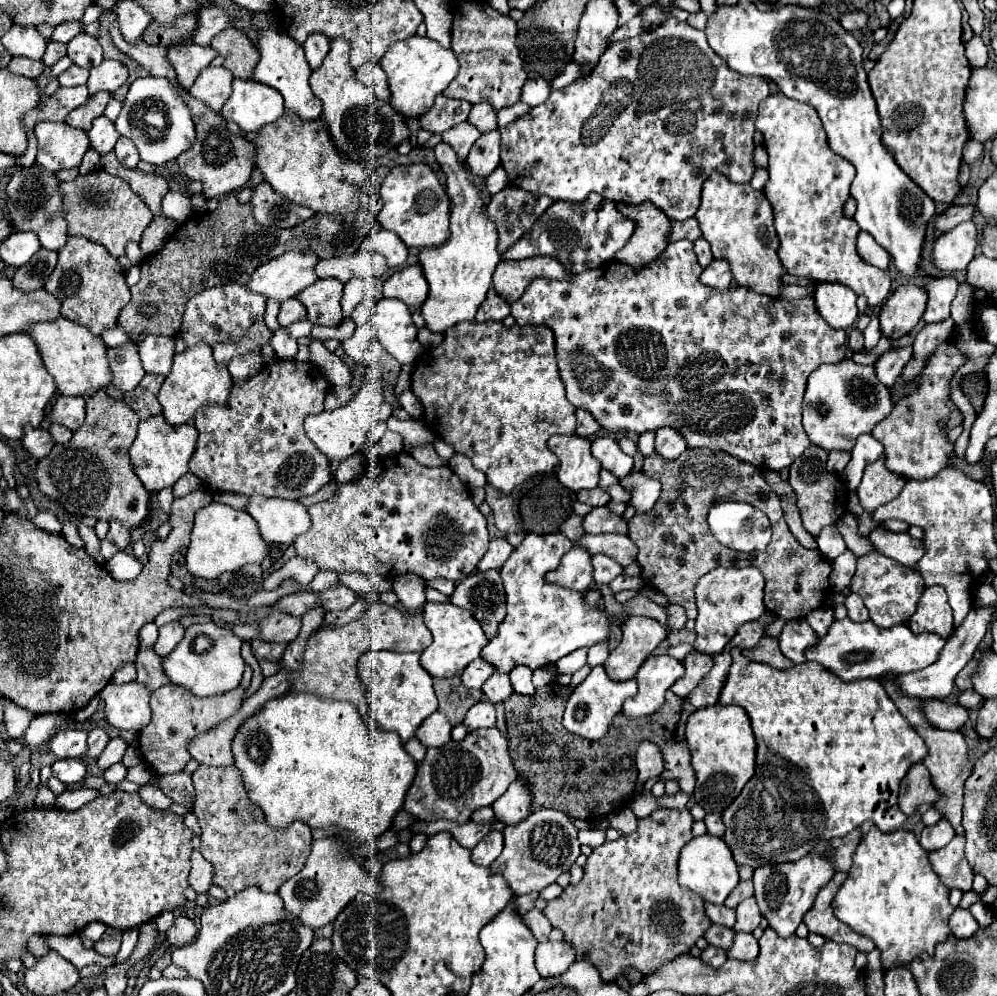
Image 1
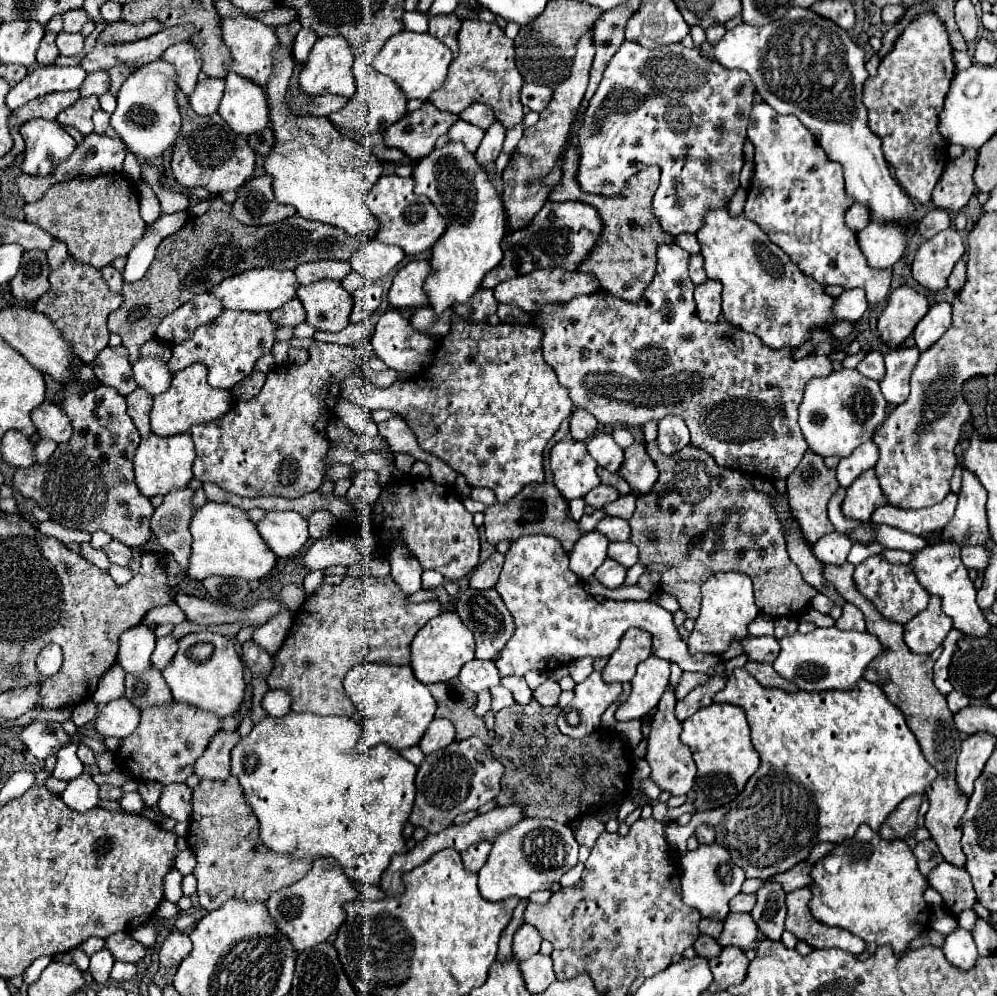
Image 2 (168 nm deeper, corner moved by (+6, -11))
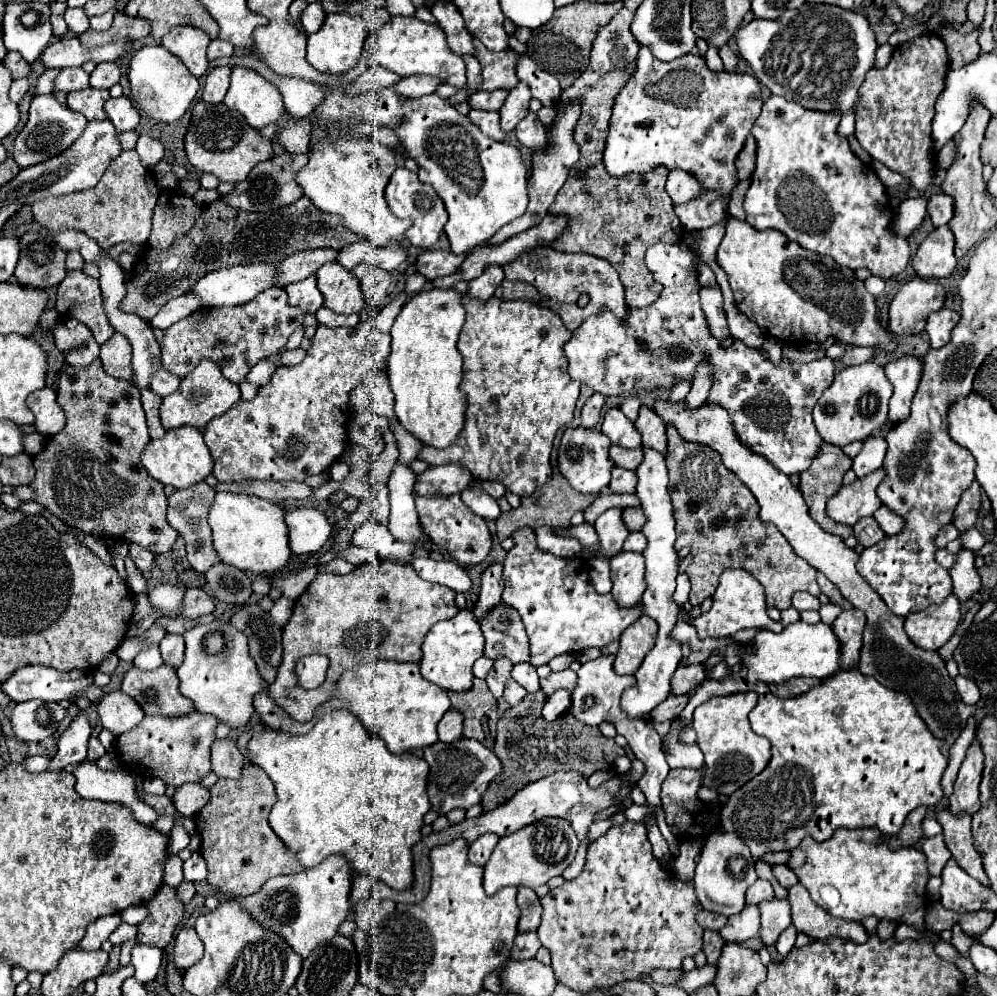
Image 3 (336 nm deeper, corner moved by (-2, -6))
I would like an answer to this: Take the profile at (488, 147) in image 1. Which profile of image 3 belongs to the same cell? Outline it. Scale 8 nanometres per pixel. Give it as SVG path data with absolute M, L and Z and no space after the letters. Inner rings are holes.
M519 83L513 91L509 91L503 107L499 109L499 115L501 115L501 127L505 133L513 131L515 125L527 115L529 111L529 89L525 83Z

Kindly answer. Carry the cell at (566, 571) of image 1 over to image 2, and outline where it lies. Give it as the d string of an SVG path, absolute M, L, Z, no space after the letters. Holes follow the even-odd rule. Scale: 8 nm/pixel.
M597 528L583 534L569 552L569 568L583 580L591 578L593 572L605 562L607 546L609 540Z

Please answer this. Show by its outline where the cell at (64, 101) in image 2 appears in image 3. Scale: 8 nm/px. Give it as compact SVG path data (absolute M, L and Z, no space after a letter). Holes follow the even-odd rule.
M67 67L67 69L61 69L53 85L55 85L55 91L63 91L63 93L83 91L89 87L89 75L81 67Z

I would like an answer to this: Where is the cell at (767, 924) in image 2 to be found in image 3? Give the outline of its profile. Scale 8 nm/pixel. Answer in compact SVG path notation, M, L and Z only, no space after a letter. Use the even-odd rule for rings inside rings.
M771 899L759 903L761 911L761 939L765 945L773 945L777 937L791 925L791 911L787 899Z

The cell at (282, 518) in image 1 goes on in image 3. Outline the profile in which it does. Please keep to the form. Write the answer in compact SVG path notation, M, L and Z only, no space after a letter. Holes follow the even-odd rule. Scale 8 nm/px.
M315 507L287 511L285 523L289 529L289 547L295 555L319 551L331 535L331 525L327 517Z

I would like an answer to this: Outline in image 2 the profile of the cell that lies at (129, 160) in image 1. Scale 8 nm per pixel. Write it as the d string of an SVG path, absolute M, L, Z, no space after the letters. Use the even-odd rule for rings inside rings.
M87 134L81 144L73 150L67 160L61 160L53 172L53 182L69 182L73 178L91 178L99 174L111 174L123 170L125 144L119 138L109 138L101 134Z

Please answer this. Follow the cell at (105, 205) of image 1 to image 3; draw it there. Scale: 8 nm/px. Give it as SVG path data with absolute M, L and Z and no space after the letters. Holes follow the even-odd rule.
M123 151L117 159L111 161L101 181L85 191L47 197L33 203L31 211L37 223L43 227L57 231L57 229L77 229L83 231L87 237L95 239L101 249L113 247L117 243L131 243L131 245L145 245L151 235L151 217L157 205L159 187L153 177L153 195L149 193L149 177L153 173L145 169L139 161L137 151Z

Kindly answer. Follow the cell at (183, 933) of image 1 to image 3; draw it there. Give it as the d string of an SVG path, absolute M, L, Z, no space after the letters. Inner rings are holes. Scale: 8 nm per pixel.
M181 929L175 937L175 967L185 971L203 957L203 943L193 929Z

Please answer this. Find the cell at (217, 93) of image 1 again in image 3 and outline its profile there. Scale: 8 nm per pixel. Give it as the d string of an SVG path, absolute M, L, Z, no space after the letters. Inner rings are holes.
M215 67L205 79L201 99L207 103L221 103L225 99L227 89L229 89L229 77L231 77L229 67Z

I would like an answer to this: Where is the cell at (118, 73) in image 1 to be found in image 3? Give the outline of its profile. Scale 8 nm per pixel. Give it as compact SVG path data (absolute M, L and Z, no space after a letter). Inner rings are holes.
M99 63L95 71L91 73L91 87L93 89L111 89L115 83L119 83L119 67L117 63Z

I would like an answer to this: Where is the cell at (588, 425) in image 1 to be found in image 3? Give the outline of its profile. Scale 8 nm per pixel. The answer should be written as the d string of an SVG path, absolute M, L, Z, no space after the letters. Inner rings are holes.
M593 393L593 395L585 401L585 405L583 405L583 409L581 409L581 425L583 425L585 429L597 427L599 419L601 419L603 403L605 403L605 399L603 399L603 395L599 395L599 393Z

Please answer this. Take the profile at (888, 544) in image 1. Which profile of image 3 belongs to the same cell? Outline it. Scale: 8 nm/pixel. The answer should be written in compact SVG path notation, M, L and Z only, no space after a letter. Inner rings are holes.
M961 549L955 555L953 567L949 567L951 581L953 581L953 595L959 599L959 603L967 603L981 589L981 577L973 561L975 561L973 551Z

